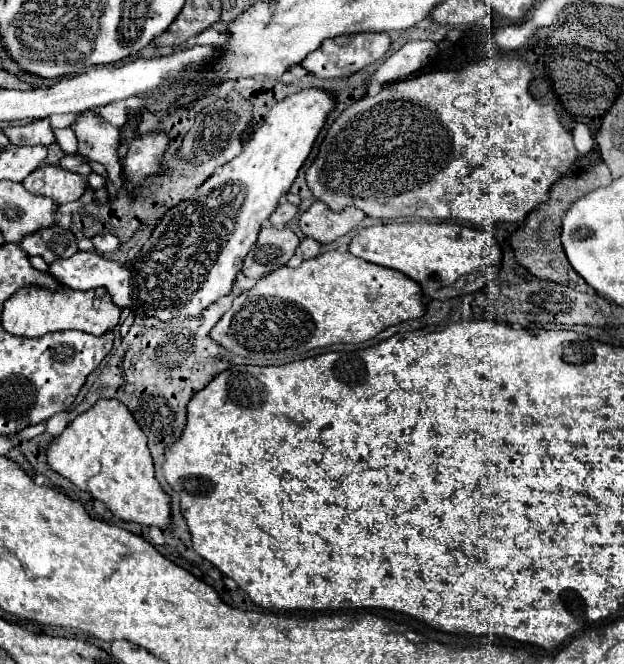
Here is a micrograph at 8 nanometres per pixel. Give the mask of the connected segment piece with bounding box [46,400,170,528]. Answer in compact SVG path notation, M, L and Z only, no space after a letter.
M98 400L90 410L76 416L64 432L48 444L46 458L54 472L92 494L92 498L102 500L116 518L156 528L170 524L170 496L154 478L146 436L142 436L128 408L118 400Z

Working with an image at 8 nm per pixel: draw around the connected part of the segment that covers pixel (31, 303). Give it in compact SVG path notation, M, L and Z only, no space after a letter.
M22 288L22 292L16 292L10 300L6 300L2 312L2 326L10 334L26 338L44 336L54 330L82 330L98 336L106 330L112 330L118 324L118 318L120 308L114 304L106 288L92 288L86 292L74 292L74 290L50 292L38 288Z

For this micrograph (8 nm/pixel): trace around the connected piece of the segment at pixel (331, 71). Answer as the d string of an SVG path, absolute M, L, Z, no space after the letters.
M358 32L358 34L336 36L324 40L316 52L310 52L302 62L302 66L310 74L316 74L320 78L342 78L378 62L388 52L388 48L390 48L390 36L386 32Z

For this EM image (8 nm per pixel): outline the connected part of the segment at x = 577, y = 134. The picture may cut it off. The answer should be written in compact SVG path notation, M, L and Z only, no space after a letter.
M584 122L576 124L572 134L574 134L574 146L576 146L578 152L590 152L592 150L594 136L592 136L592 130L590 130L588 124L584 124Z

